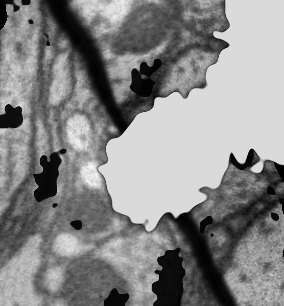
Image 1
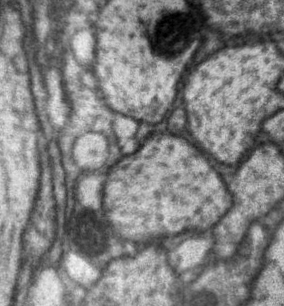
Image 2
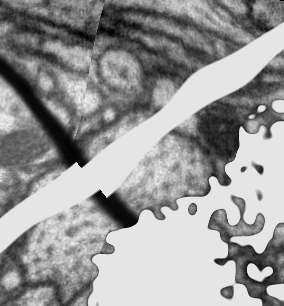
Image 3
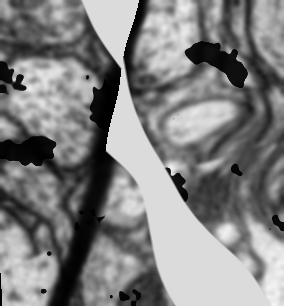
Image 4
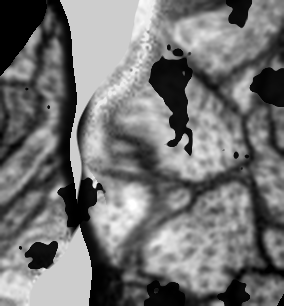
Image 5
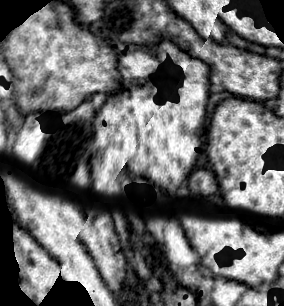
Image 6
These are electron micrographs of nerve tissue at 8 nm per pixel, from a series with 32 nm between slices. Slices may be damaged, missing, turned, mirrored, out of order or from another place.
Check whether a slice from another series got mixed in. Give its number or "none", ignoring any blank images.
none

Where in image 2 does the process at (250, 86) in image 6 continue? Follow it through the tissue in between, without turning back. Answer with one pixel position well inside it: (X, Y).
(265, 177)

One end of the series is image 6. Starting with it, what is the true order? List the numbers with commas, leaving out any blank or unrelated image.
6, 2, 3, 1, 4, 5

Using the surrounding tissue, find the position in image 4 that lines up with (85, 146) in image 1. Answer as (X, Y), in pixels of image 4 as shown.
(177, 143)

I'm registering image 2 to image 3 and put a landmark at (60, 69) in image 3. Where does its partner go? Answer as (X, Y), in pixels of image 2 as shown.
(75, 92)

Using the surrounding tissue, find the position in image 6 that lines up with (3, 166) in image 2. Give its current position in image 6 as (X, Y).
(34, 212)

